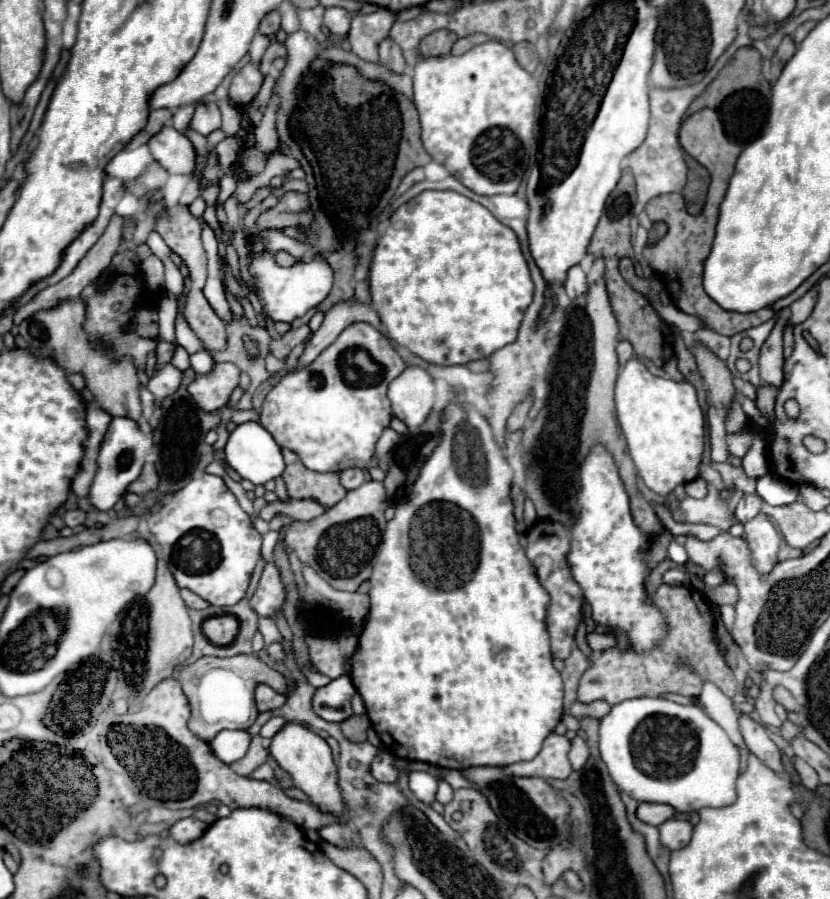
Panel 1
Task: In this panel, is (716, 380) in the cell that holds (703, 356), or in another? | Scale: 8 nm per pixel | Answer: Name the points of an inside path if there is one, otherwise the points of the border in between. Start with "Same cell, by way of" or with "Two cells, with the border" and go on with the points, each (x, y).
Same cell, by way of (711, 368)

